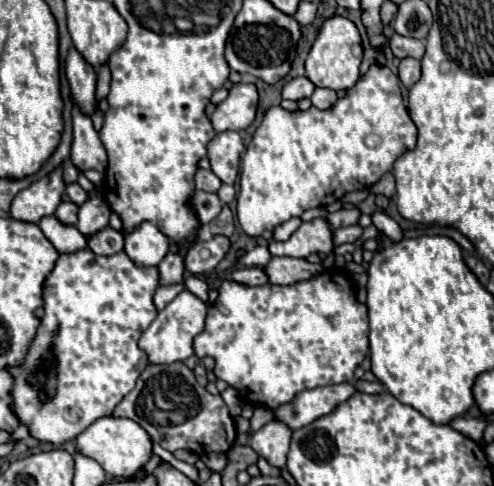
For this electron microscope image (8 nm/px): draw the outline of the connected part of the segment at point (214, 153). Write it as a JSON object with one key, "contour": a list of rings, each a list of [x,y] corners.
{"contour":[[[221,132],[207,144],[211,170],[223,184],[233,184],[239,174],[239,162],[245,146],[237,132]]]}

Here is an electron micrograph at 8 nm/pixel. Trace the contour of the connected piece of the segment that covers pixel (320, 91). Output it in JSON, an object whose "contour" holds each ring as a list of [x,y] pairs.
{"contour":[[[315,88],[313,96],[311,96],[313,106],[319,108],[319,110],[329,110],[329,108],[333,108],[337,100],[339,100],[339,98],[337,98],[335,90],[327,90],[327,88]]]}

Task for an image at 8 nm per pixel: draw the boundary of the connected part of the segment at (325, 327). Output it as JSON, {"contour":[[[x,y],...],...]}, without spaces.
{"contour":[[[325,270],[309,280],[291,286],[243,286],[237,282],[221,284],[219,298],[209,308],[205,330],[195,338],[197,358],[215,358],[215,376],[227,382],[249,404],[277,410],[295,400],[303,390],[351,382],[357,366],[369,354],[369,310],[355,298],[351,280],[337,270]]]}

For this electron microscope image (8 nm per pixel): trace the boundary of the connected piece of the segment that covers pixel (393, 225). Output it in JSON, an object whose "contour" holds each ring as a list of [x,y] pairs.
{"contour":[[[375,212],[371,218],[373,218],[373,224],[375,224],[383,234],[387,234],[393,242],[397,242],[397,240],[403,238],[399,224],[397,224],[391,216],[387,216],[385,212]]]}

